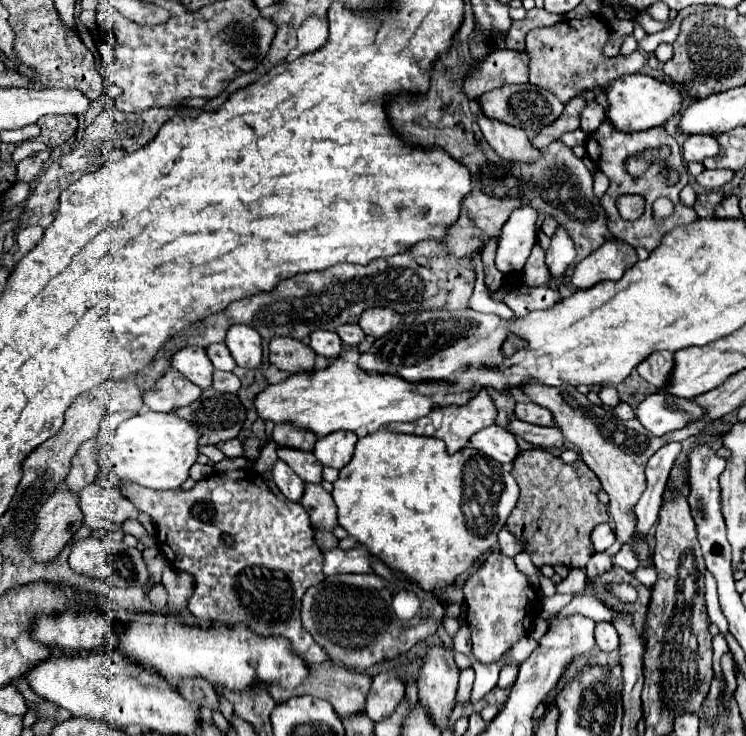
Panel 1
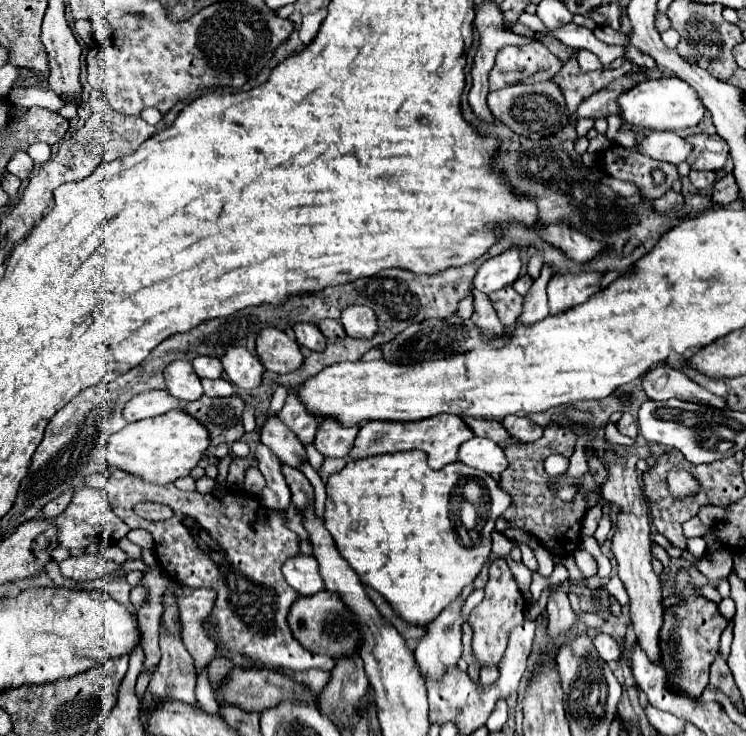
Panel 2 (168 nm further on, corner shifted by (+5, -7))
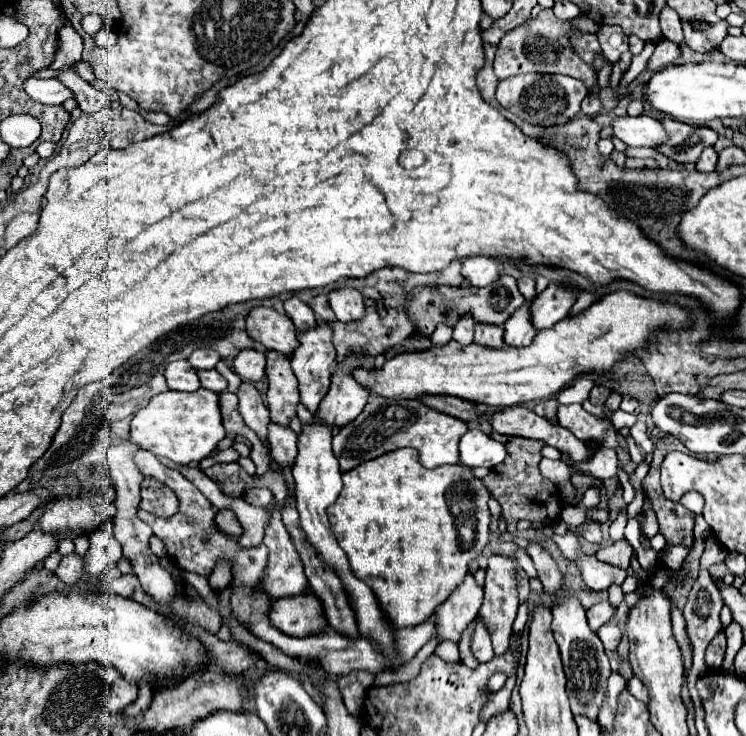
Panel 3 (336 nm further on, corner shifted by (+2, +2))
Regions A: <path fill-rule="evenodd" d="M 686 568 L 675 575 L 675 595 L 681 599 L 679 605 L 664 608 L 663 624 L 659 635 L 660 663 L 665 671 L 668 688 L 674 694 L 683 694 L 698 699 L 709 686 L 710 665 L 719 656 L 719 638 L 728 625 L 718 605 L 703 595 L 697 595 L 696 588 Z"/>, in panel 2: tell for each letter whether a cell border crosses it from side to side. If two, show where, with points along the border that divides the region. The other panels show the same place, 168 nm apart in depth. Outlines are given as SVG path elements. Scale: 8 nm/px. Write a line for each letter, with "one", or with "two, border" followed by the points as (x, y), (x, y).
A: one

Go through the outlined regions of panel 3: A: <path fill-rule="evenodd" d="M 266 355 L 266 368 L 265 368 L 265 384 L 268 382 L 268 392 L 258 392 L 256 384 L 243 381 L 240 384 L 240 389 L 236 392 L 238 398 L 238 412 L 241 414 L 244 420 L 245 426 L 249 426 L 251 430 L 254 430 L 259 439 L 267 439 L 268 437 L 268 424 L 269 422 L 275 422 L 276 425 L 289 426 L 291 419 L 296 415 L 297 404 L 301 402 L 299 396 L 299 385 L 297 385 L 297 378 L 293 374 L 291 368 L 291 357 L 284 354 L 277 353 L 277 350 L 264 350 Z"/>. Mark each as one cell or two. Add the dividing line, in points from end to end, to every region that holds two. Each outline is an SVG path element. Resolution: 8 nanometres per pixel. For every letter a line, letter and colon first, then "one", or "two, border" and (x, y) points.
A: two, border (263, 392), (267, 407), (270, 421)

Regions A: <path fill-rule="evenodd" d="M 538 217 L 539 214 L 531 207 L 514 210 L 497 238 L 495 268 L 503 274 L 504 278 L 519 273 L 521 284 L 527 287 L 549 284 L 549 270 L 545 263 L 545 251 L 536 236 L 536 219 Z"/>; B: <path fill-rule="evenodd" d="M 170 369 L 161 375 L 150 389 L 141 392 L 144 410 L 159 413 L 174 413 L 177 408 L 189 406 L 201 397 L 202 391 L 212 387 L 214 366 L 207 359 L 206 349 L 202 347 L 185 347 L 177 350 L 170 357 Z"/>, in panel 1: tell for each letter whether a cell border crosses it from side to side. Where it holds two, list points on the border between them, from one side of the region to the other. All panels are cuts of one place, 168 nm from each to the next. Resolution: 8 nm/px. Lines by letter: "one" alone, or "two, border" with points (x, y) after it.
A: two, border (537, 238), (528, 256), (520, 273)
B: two, border (170, 368), (179, 371), (202, 390)

